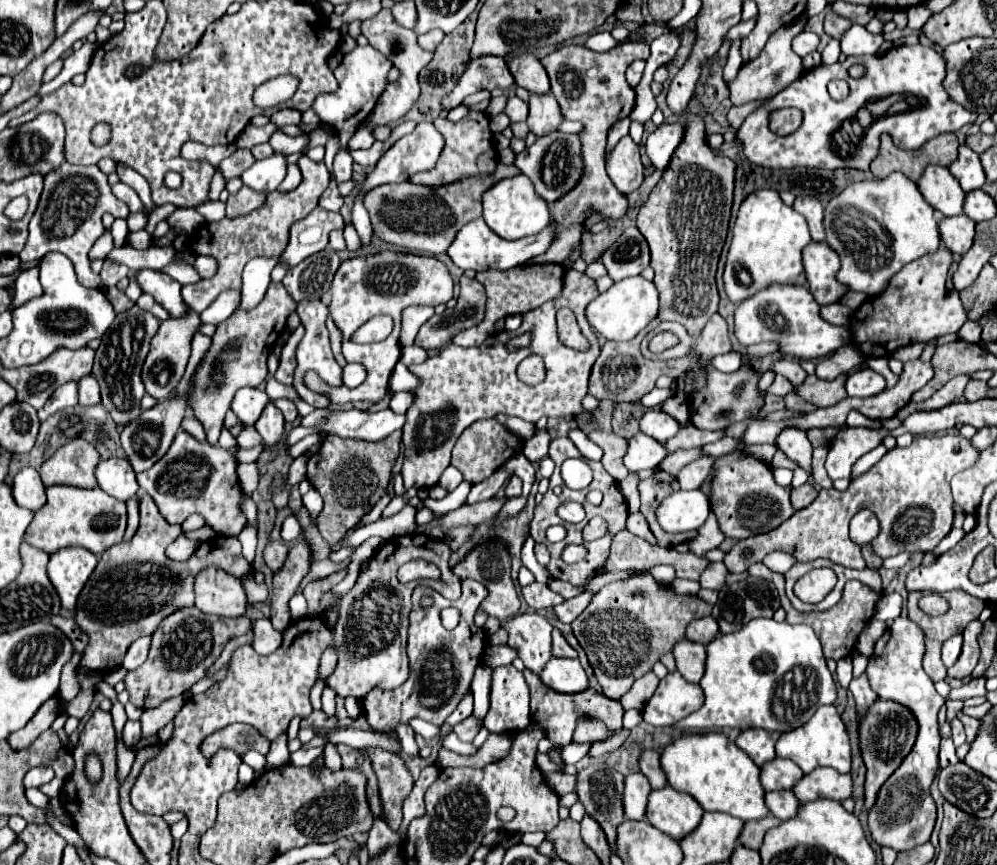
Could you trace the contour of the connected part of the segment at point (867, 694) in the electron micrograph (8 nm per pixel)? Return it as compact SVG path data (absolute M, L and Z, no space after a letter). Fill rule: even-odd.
M862 674L862 676L858 676L858 678L852 678L848 690L852 692L852 696L854 696L854 700L856 700L856 708L858 708L860 714L864 714L866 708L868 708L868 706L872 704L872 700L876 698L876 694L872 692L872 688L870 688L870 684L868 684L868 676L866 676L866 674Z

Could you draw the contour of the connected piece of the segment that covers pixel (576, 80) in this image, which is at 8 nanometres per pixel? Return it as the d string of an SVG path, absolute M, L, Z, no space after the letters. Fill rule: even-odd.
M622 44L618 48L612 48L610 52L604 52L604 54L598 54L598 52L592 52L584 46L562 46L560 50L556 50L554 54L542 58L542 64L550 76L550 82L552 82L552 94L556 96L560 108L562 108L562 116L566 120L576 120L576 122L582 122L584 124L584 132L580 132L580 142L582 142L582 162L584 162L584 172L578 180L578 184L566 192L562 198L558 198L556 202L550 204L550 216L552 216L552 222L556 224L556 238L552 240L550 248L540 254L540 256L534 256L530 258L528 264L562 264L572 252L574 248L578 246L584 230L586 230L586 222L594 216L594 214L600 214L604 218L612 218L612 220L620 220L626 216L628 212L628 196L620 194L614 184L610 182L610 178L606 176L606 170L604 170L604 152L606 152L606 138L608 138L608 130L612 128L614 122L618 122L620 118L628 116L634 108L634 90L628 86L626 78L624 78L624 72L626 68L634 62L634 60L648 60L650 56L650 48L648 44Z

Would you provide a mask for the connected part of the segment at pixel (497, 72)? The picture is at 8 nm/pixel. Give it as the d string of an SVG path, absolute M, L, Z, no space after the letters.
M484 56L472 60L462 74L458 86L450 92L450 96L442 98L442 110L452 110L462 104L462 100L478 90L496 90L496 88L510 88L514 78L504 62L498 56Z

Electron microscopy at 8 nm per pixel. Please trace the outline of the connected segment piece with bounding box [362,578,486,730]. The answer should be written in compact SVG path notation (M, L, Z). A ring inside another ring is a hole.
M462 580L462 596L458 600L446 600L430 586L416 586L412 592L412 612L408 626L408 658L410 658L410 678L396 690L372 688L364 700L364 714L372 728L394 728L398 722L408 722L412 716L418 716L426 722L440 726L450 712L458 706L458 700L466 694L466 688L472 682L474 670L482 660L484 652L484 630L474 626L474 614L478 604L486 598L486 588L476 580ZM430 594L434 598L432 608L422 608L420 598ZM454 606L460 610L460 622L454 630L446 630L440 622L440 610Z

